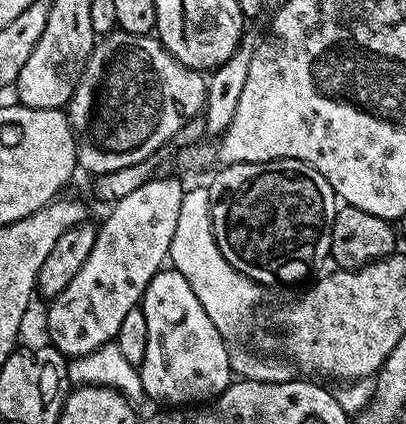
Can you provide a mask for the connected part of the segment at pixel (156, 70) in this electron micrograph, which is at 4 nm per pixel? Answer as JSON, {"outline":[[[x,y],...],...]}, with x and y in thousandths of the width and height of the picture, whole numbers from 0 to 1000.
{"outline":[[[293,73],[249,85],[227,108],[227,127],[207,151],[192,205],[182,205],[182,224],[163,250],[177,316],[187,321],[190,392],[219,413],[281,406],[401,354],[463,283],[498,267],[510,212],[505,175],[438,149],[438,139],[409,120],[392,87]]]}

